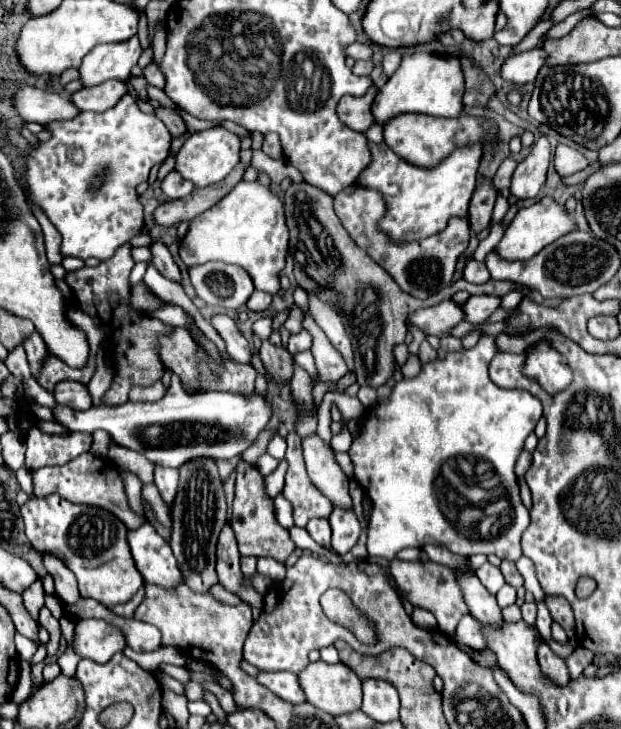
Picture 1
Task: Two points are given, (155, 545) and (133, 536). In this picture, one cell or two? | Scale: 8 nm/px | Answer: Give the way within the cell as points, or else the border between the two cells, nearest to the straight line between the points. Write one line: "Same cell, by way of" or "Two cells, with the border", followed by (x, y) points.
Same cell, by way of (152, 541)

